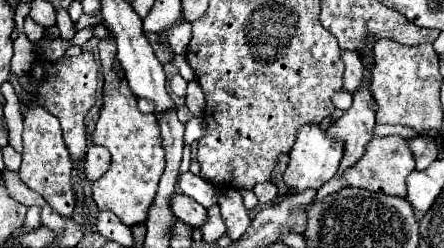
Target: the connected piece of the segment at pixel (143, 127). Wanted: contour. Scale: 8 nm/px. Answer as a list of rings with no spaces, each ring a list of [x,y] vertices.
[[[109,35],[109,39],[99,43],[99,55],[101,55],[101,63],[103,63],[103,69],[105,69],[105,97],[103,97],[105,103],[101,107],[101,115],[99,115],[99,121],[95,125],[93,143],[95,145],[103,145],[103,147],[109,149],[111,167],[101,179],[97,179],[93,183],[93,199],[95,199],[99,209],[115,213],[127,227],[133,227],[133,225],[139,225],[139,223],[147,221],[147,213],[149,213],[149,209],[153,205],[153,199],[155,199],[157,187],[159,187],[159,179],[161,179],[163,169],[165,169],[163,147],[161,147],[161,141],[159,141],[161,129],[159,129],[159,123],[157,123],[155,115],[143,115],[137,109],[137,99],[131,93],[131,89],[127,87],[127,81],[119,79],[113,73],[111,65],[113,65],[113,57],[115,57],[115,39],[111,35]]]

